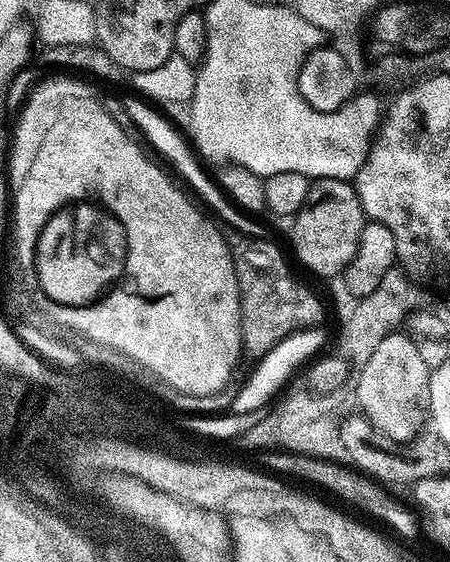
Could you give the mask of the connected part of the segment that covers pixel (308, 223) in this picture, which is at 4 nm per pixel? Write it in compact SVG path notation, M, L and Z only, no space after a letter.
M316 179L309 184L305 200L290 227L294 255L314 275L341 276L355 253L362 226L368 222L362 212L358 190L345 179Z

